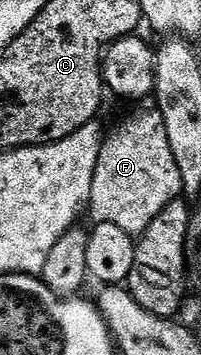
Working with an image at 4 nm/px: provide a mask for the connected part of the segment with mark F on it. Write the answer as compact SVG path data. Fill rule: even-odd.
M151 109L124 120L111 135L109 132L103 138L88 213L95 224L118 225L129 235L140 237L184 190L162 112Z

